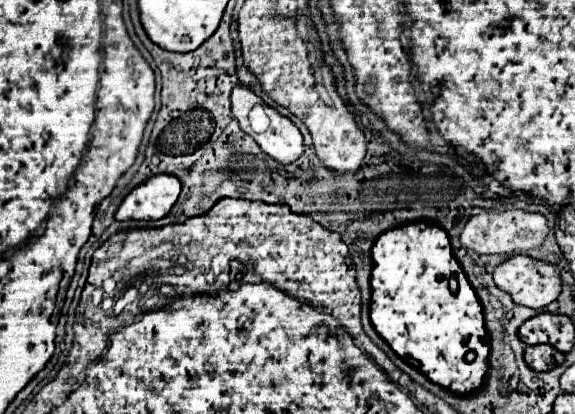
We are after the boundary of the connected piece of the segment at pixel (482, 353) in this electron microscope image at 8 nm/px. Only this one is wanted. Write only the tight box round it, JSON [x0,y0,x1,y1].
[370,221,490,395]

